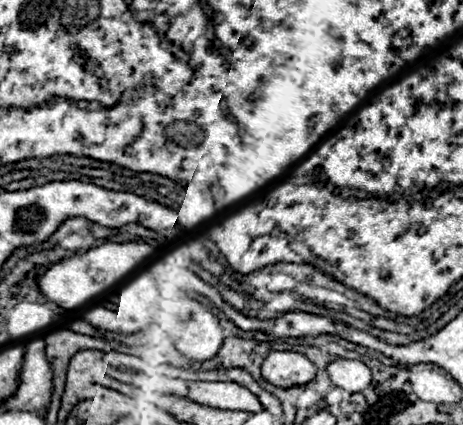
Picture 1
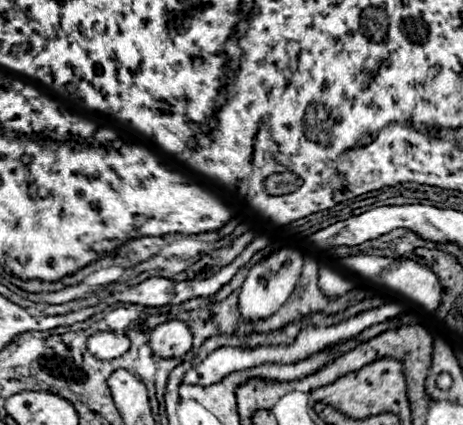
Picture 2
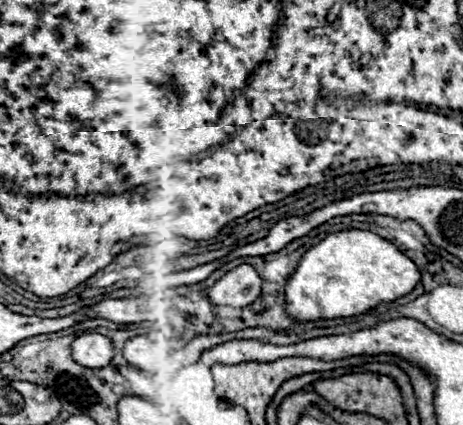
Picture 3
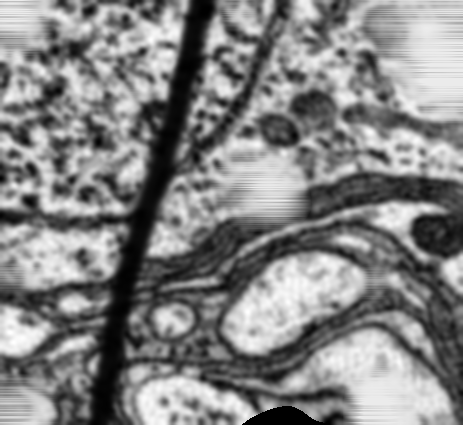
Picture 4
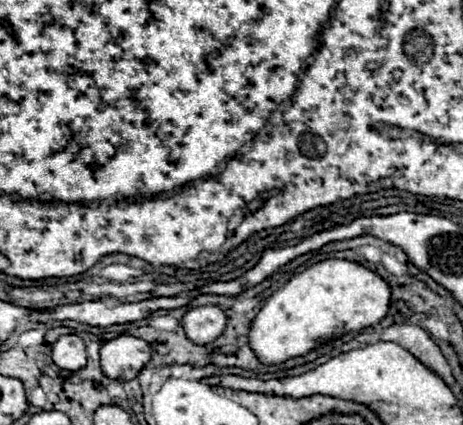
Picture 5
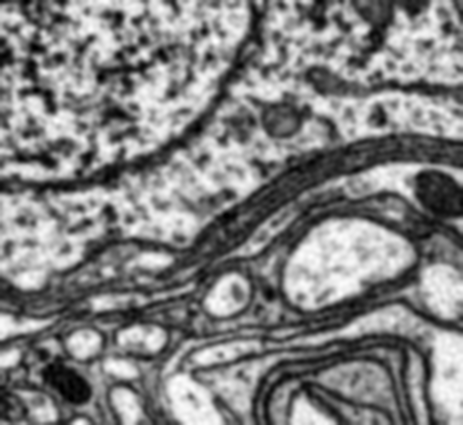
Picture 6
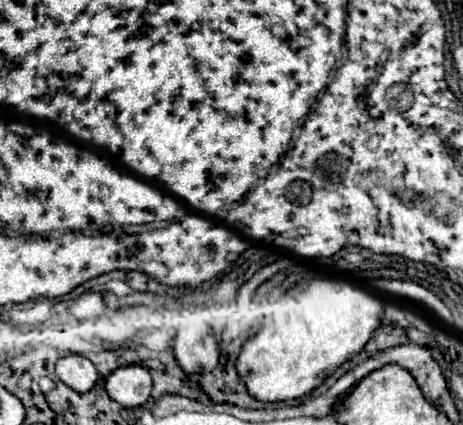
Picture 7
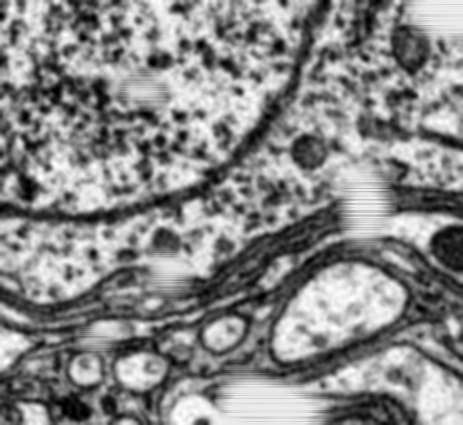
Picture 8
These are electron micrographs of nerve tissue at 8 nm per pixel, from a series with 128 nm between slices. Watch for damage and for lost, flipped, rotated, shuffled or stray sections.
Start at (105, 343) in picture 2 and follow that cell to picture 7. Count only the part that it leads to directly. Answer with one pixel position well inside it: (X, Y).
(78, 373)

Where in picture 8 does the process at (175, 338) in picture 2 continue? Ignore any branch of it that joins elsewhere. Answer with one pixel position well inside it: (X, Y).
(139, 372)

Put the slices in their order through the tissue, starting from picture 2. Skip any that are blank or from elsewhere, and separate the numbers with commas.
2, 1, 6, 3, 8, 5, 4, 7

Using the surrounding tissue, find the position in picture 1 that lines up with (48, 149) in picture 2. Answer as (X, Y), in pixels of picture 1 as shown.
(407, 191)

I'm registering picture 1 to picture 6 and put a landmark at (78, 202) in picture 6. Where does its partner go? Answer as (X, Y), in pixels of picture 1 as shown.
(348, 224)

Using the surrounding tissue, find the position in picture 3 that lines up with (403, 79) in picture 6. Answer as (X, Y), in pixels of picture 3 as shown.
(403, 88)

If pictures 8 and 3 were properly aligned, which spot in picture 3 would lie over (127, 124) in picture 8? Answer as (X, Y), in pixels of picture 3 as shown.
(116, 111)

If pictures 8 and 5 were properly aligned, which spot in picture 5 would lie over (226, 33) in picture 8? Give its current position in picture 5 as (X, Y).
(231, 20)

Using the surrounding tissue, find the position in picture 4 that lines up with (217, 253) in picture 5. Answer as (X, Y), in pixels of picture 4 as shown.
(187, 243)

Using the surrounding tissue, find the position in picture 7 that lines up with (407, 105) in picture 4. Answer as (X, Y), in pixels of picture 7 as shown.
(400, 164)

